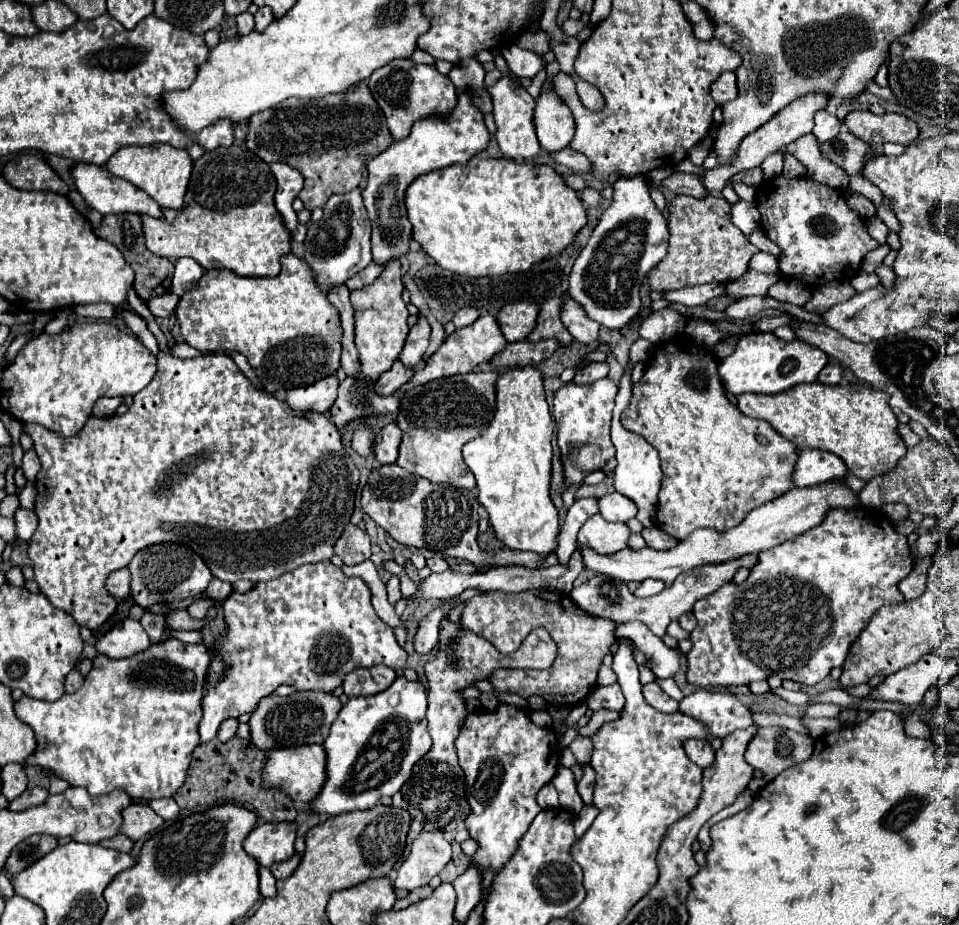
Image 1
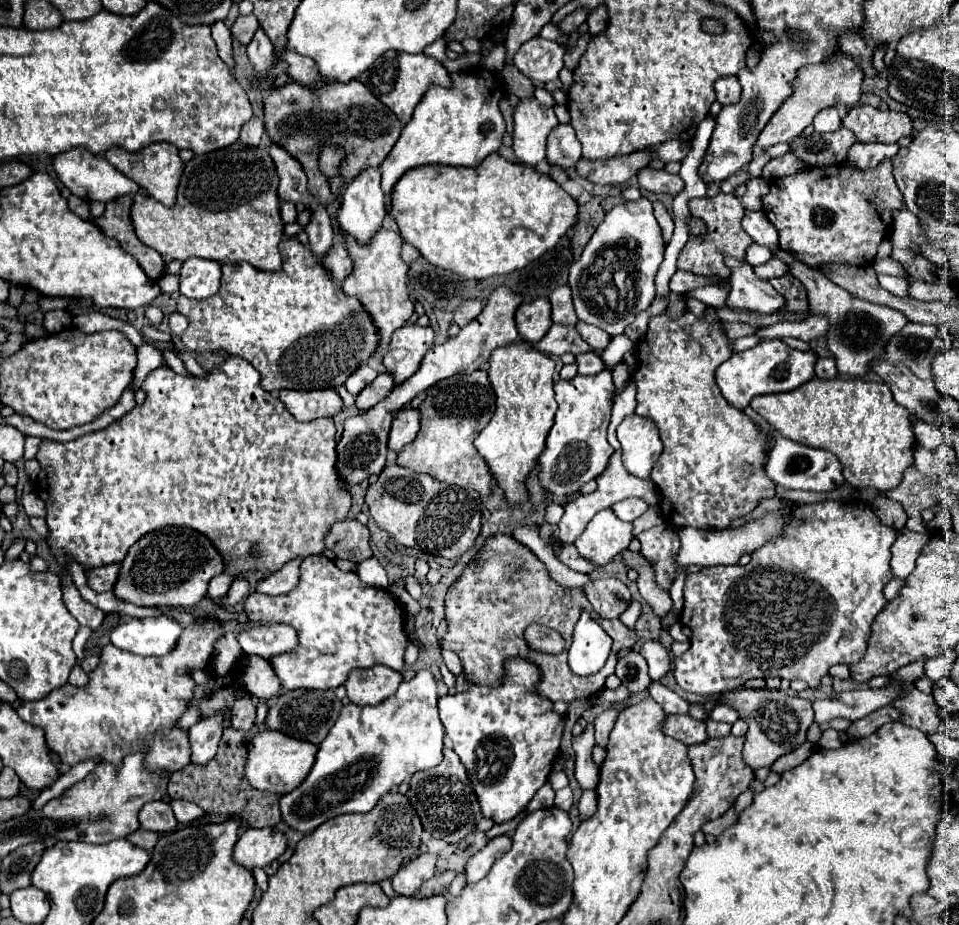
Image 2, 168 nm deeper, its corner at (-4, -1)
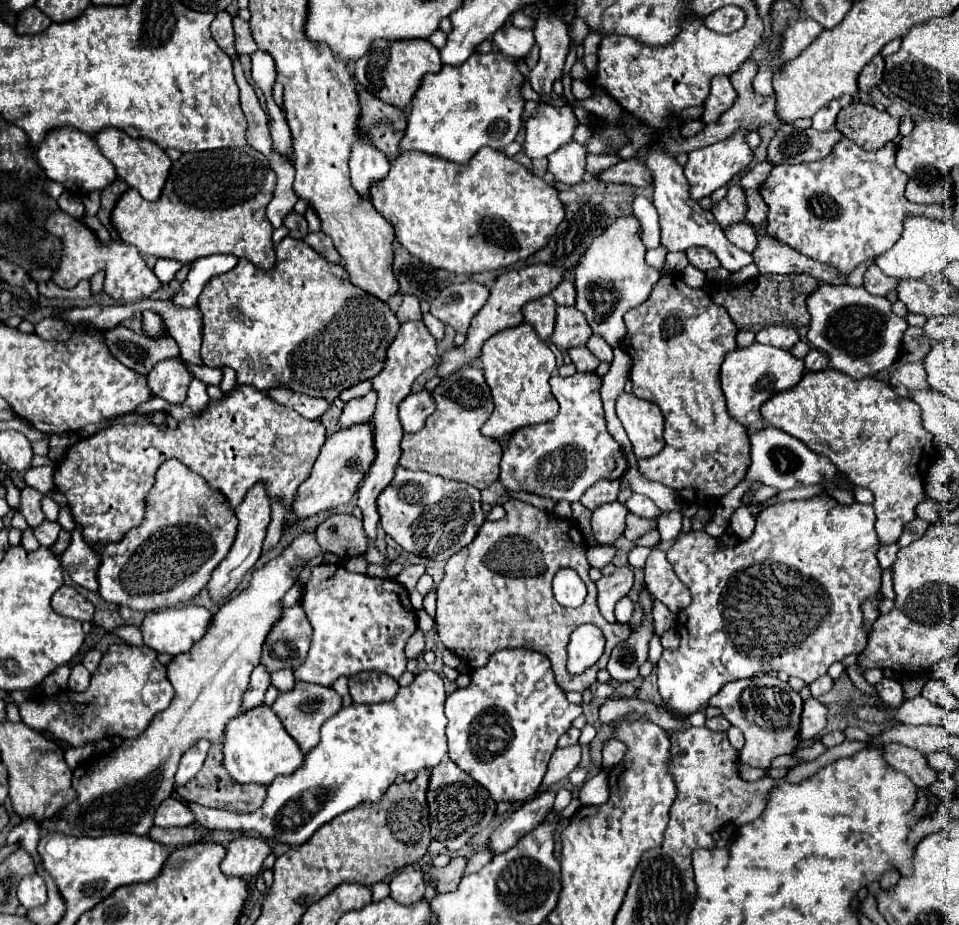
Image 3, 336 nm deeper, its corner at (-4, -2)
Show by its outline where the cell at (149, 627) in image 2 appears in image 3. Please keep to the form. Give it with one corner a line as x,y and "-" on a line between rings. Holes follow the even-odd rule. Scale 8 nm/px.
197,605
169,607
169,609
159,609
159,611
145,615
139,629
141,629
141,635
143,635
143,643
149,649
155,649
157,653
179,655
183,651
189,651
205,635
205,627
211,621
211,617
213,617
213,613
209,609
197,607

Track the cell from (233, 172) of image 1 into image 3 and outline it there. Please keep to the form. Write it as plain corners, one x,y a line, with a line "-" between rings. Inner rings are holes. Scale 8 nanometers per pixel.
233,147
233,149
217,149
217,151
201,151
201,153
183,153
179,161
173,163
167,185
159,197
159,201
145,201
139,191
129,189
123,199
119,199
119,207
113,211
113,223
119,231
121,241
135,245
141,255
175,259
181,263
191,263
193,259
227,253
235,257
249,259
255,267
271,269
275,265
273,251
273,225
265,217
265,207
269,205
275,191
275,171
269,167
267,157
255,151
253,147

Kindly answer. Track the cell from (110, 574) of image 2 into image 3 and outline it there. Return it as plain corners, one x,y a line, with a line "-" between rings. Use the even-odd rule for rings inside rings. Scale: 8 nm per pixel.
79,529
73,531
71,545
61,555
61,565
77,585
81,585
89,591
99,591
97,571
101,565
101,557
95,549
87,547
87,543
83,543

